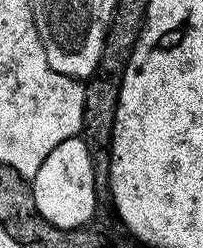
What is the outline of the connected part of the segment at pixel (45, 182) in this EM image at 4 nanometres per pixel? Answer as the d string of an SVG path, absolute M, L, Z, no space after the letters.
M84 138L68 139L55 145L55 149L47 153L47 161L39 165L39 173L35 173L31 182L37 211L51 221L51 225L75 229L85 227L92 221L99 196L95 189L95 169L91 165L89 145Z

